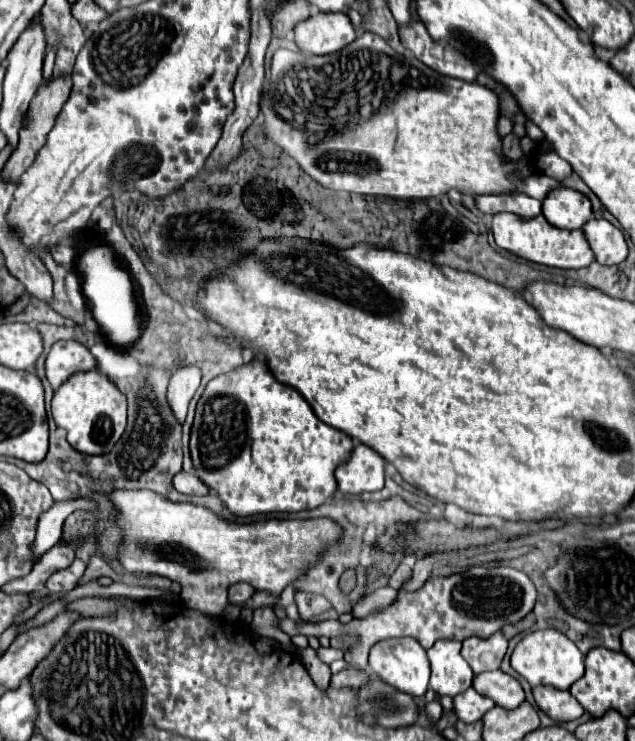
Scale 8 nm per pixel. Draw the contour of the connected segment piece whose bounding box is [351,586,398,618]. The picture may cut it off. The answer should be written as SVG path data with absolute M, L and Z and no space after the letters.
M388 586L378 588L378 590L366 594L364 598L360 598L360 600L352 606L351 614L354 618L366 618L368 614L372 614L372 612L376 612L376 610L380 610L380 608L390 606L390 604L396 600L396 596L398 596L398 592L396 592L394 588L388 588Z

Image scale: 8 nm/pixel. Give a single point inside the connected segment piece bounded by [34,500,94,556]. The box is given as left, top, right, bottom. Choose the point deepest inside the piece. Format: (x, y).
(50, 527)

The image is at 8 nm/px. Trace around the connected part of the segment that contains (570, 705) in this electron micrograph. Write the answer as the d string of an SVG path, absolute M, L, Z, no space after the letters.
M536 686L534 700L538 708L556 722L576 720L584 714L582 704L576 702L576 698L570 696L568 690L556 690L552 686Z

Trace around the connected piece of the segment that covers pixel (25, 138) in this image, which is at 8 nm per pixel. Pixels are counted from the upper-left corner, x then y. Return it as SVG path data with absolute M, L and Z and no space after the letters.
M70 76L54 78L54 80L50 80L46 86L42 86L42 88L38 90L38 94L32 98L32 104L30 104L30 108L28 108L28 112L26 112L26 116L24 116L24 124L22 124L22 128L20 128L20 142L18 142L18 146L14 148L12 156L8 158L8 162L6 162L4 170L2 170L2 174L4 174L6 180L18 182L20 176L32 166L32 162L34 162L38 150L46 144L46 136L48 136L48 132L54 128L54 122L56 122L56 118L58 118L58 114L60 114L60 110L62 110L62 106L64 106L64 102L66 102L68 96L70 96L70 88L72 88Z

